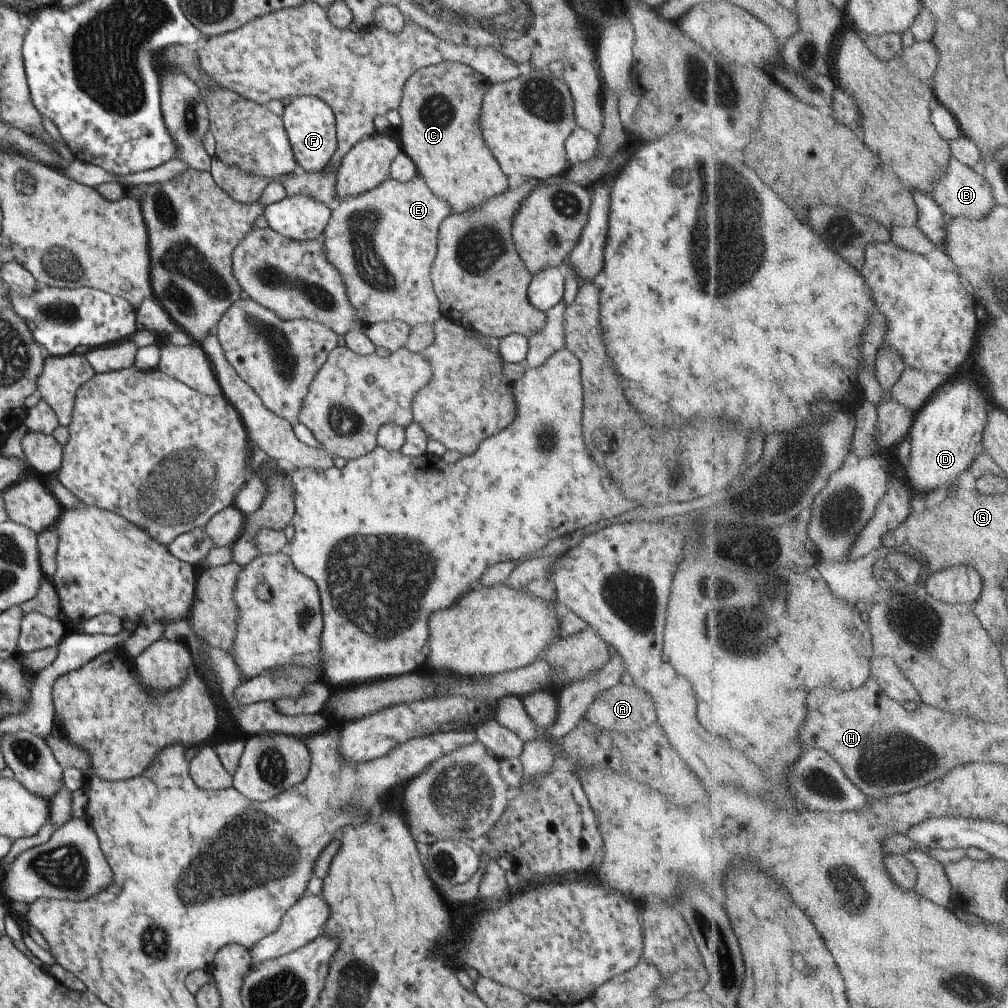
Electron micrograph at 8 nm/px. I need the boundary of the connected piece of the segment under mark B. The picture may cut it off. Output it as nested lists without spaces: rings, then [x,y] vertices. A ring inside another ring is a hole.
[[[957,158],[951,160],[950,170],[948,170],[946,178],[938,182],[938,186],[934,188],[932,195],[942,206],[947,216],[952,219],[970,217],[970,220],[984,220],[986,216],[992,214],[992,210],[999,204],[989,179],[980,176],[974,168],[966,166]]]

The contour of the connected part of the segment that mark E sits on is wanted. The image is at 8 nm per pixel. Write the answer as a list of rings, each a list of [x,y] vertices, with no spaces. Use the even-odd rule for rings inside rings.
[[[418,174],[404,184],[388,178],[364,194],[344,198],[331,211],[332,218],[323,232],[326,260],[340,272],[346,296],[364,325],[400,321],[411,329],[418,324],[433,324],[442,316],[441,301],[432,288],[430,268],[436,258],[440,224],[451,212],[450,204],[438,198]]]

